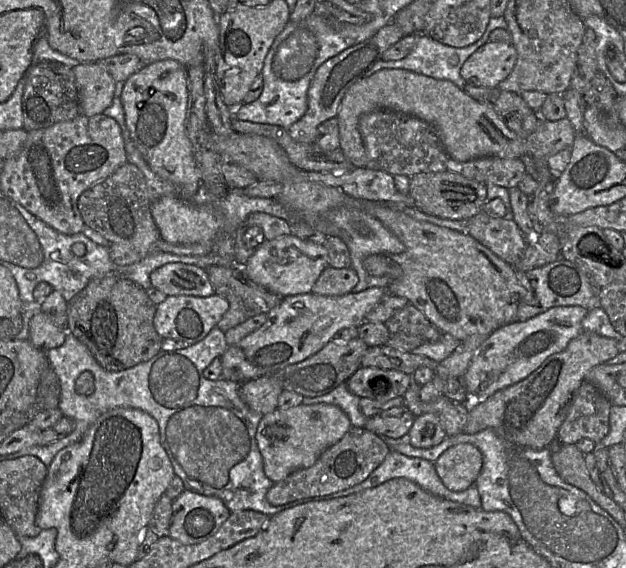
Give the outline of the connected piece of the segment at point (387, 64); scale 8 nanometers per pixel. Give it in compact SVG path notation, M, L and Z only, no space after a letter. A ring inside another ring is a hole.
M491 17L483 36L475 43L463 48L456 48L442 44L434 40L427 33L419 33L415 48L405 58L394 61L381 59L365 73L365 77L369 77L382 69L405 69L434 79L451 81L464 91L467 82L460 75L462 65L469 56L489 41L490 33L498 28L507 29L507 23L504 17Z

